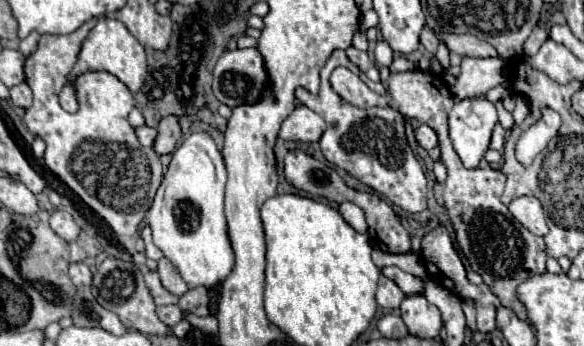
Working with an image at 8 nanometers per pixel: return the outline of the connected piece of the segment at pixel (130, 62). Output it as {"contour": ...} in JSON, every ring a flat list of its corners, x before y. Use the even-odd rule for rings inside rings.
{"contour":[[100,18,96,26,88,32,86,40,82,42,78,60,70,72,70,78,76,78,86,72,98,72,98,70,110,72,116,78,120,78,120,82,124,82,132,94,136,94,142,88,144,78,146,78,146,54,144,54,142,44,126,30,122,22,114,18]]}

